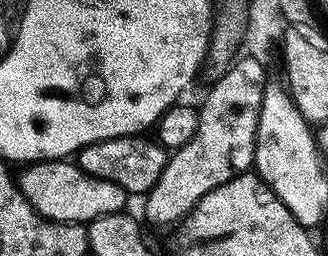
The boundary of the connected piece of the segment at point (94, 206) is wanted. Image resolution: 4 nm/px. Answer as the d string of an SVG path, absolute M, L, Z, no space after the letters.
M75 161L38 162L25 170L28 171L18 178L20 191L43 218L52 222L89 224L111 214L123 214L129 209L130 195L123 188L109 180L88 175Z

